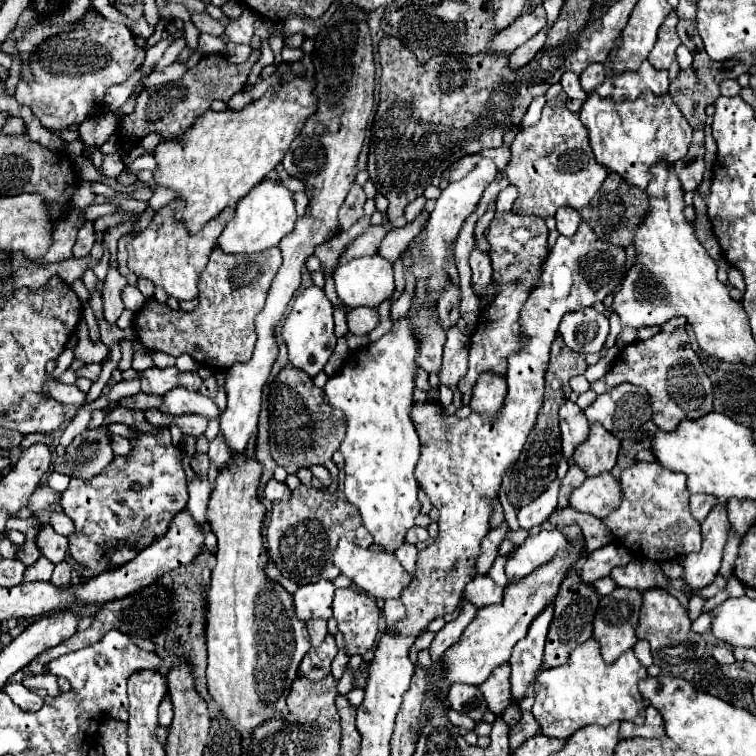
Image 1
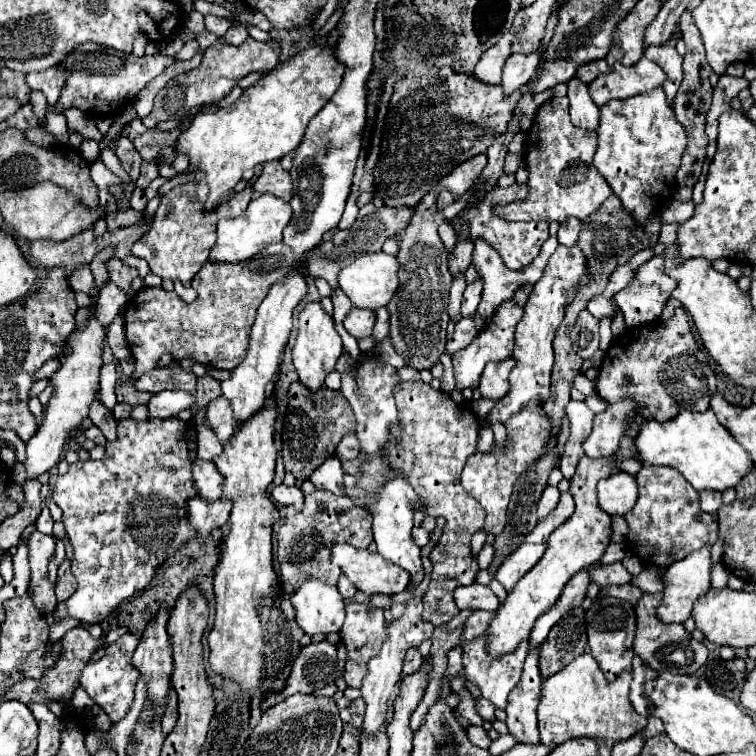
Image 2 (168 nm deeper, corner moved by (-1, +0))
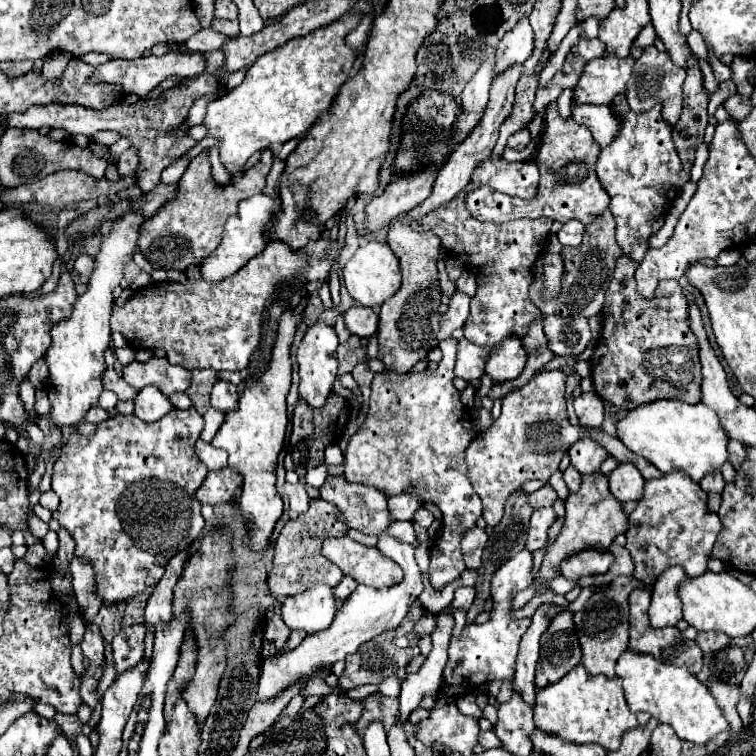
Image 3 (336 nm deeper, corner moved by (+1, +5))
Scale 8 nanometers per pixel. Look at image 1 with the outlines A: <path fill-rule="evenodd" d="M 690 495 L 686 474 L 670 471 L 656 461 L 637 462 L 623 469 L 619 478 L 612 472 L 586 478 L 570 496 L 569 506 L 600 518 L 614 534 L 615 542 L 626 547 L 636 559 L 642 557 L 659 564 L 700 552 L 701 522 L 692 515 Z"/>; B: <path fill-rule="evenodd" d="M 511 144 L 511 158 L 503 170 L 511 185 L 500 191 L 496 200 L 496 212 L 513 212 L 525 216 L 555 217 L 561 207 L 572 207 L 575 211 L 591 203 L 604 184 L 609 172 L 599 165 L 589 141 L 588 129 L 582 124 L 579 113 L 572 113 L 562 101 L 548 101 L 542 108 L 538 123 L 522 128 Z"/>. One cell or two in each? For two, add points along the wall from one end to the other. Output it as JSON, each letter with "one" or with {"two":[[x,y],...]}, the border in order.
{"A":{"two":[[619,478],[621,486],[619,505],[601,519]]},"B":{"two":[[511,184],[518,192],[511,206],[512,211]]}}

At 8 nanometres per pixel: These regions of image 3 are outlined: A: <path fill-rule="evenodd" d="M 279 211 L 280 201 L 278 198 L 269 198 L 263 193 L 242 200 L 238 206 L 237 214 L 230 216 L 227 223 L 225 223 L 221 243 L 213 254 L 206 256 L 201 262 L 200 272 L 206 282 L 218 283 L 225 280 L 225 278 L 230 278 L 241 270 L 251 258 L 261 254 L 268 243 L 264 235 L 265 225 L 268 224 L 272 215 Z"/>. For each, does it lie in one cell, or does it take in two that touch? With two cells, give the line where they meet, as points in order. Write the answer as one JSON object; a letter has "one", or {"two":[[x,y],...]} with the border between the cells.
{"A":"one"}

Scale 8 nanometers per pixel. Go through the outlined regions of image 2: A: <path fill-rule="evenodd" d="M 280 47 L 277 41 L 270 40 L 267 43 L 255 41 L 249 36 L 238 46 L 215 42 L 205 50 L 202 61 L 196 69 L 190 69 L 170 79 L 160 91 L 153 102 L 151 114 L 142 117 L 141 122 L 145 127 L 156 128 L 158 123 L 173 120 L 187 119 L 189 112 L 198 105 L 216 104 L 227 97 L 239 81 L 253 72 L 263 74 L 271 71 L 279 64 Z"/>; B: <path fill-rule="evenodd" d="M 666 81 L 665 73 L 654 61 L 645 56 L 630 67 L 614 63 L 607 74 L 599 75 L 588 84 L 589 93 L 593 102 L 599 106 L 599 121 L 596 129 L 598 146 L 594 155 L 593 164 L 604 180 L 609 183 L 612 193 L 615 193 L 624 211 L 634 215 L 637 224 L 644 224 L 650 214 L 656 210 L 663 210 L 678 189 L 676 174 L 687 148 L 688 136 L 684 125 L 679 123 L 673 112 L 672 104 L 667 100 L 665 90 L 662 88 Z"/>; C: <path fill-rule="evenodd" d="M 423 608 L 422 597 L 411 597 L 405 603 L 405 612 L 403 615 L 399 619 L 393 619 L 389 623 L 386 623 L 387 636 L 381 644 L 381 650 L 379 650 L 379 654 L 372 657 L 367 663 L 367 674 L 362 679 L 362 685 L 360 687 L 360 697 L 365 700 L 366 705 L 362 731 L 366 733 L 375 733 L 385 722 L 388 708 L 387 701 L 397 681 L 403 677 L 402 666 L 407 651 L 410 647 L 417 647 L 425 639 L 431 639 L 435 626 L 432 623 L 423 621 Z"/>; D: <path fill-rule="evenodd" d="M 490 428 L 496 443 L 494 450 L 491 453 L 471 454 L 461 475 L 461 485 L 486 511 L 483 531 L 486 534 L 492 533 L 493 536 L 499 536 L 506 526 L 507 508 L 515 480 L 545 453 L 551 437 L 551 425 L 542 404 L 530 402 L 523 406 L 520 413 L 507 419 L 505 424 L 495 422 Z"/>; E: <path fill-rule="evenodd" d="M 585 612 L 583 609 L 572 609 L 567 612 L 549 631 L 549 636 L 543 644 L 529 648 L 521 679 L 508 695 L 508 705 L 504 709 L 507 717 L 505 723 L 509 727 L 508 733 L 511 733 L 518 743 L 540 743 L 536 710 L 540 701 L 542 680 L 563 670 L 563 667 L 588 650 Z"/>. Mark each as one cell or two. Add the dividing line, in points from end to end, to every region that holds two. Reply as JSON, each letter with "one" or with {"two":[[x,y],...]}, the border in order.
{"A":"one","B":{"two":[[661,86],[655,86],[625,98],[612,98],[599,108]]},"C":"one","D":{"two":[[504,424],[506,431],[505,445],[503,447],[496,446]]},"E":{"two":[[540,646],[537,666],[543,678]]}}

